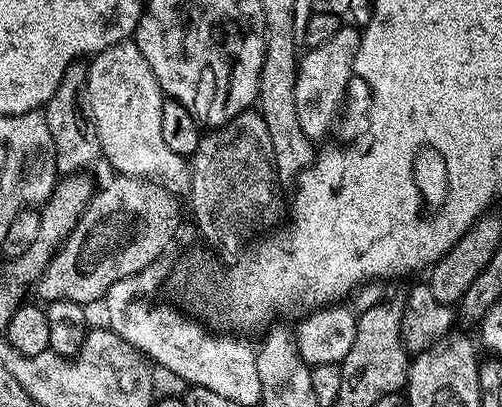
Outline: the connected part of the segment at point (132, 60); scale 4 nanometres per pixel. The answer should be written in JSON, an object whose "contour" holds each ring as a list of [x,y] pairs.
{"contour":[[[122,41],[94,54],[83,81],[82,105],[100,142],[104,160],[123,176],[134,176],[161,184],[178,196],[189,193],[193,176],[191,163],[170,151],[162,140],[162,88],[138,45]]]}

